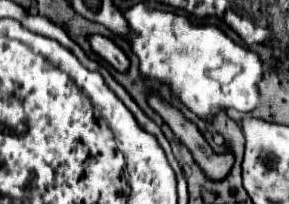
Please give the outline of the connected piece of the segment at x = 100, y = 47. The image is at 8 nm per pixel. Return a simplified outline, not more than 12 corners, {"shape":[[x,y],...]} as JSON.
{"shape":[[94,34],[90,46],[118,72],[130,62],[110,38]]}

